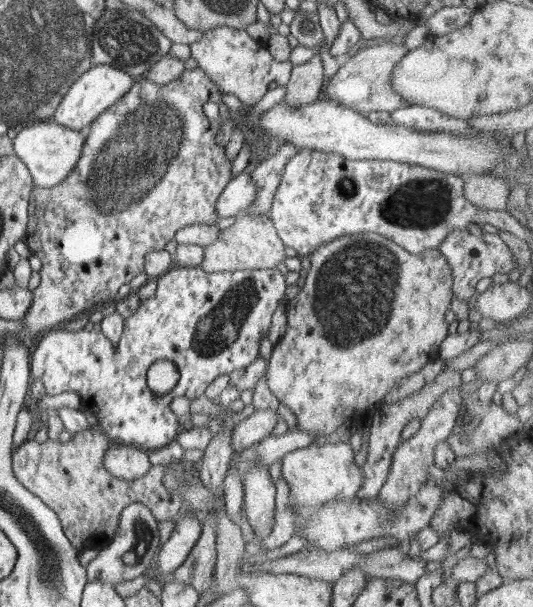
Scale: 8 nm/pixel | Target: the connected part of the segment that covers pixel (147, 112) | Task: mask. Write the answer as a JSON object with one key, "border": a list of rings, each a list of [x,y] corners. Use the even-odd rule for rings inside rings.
{"border":[[[199,67],[194,69],[185,69],[178,79],[172,80],[169,84],[155,84],[144,76],[135,79],[130,91],[118,100],[111,108],[102,112],[89,126],[88,135],[84,142],[81,156],[75,165],[75,168],[67,175],[65,180],[56,184],[52,188],[42,188],[37,185],[31,189],[29,196],[29,219],[27,231],[23,241],[31,250],[31,254],[41,260],[42,267],[40,271],[41,281],[39,285],[32,290],[33,298],[31,306],[22,318],[23,330],[17,332],[17,337],[30,346],[31,341],[35,340],[43,333],[49,333],[64,323],[71,322],[79,312],[95,306],[95,304],[107,304],[117,301],[117,290],[127,284],[135,276],[145,270],[150,255],[164,251],[165,245],[171,242],[175,233],[179,230],[195,224],[215,225],[220,218],[217,216],[216,203],[222,191],[227,187],[231,178],[232,162],[225,159],[225,146],[220,146],[215,139],[219,135],[219,128],[229,118],[227,105],[221,101],[222,93],[220,88],[201,70]],[[207,104],[215,104],[217,110],[220,110],[220,117],[215,120],[209,120],[205,114]]]}

